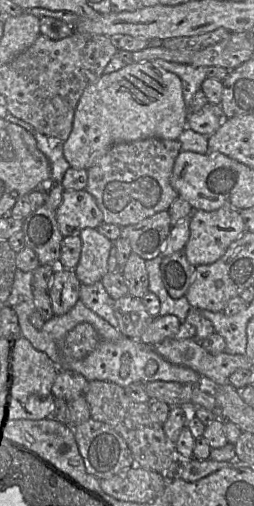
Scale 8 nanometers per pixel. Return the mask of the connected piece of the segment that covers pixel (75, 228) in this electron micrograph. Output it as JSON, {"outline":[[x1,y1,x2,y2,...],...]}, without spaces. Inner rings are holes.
{"outline":[[85,189,65,190,55,214,63,237,79,236,83,229,97,229,103,223,96,199]]}

